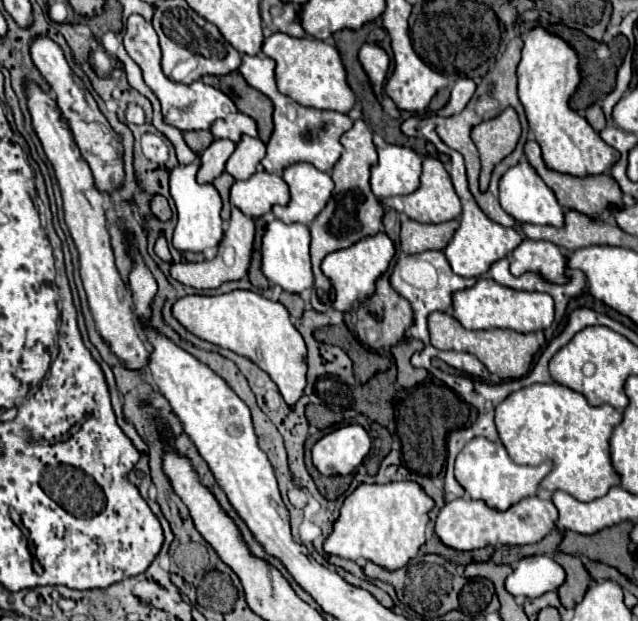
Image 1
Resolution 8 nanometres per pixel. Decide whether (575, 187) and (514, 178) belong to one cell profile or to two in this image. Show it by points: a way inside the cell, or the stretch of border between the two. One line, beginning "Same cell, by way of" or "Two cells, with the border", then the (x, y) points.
Two cells, with the border (524, 158), (530, 162), (534, 170), (540, 175), (540, 178), (554, 192), (563, 209), (565, 209)

